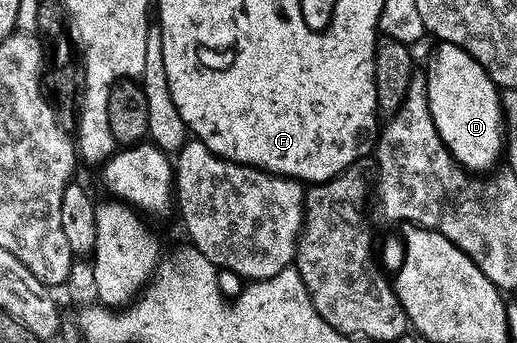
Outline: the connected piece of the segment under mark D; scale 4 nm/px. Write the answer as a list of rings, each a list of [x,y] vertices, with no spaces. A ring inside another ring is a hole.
[[[438,42],[436,46],[437,48],[434,49],[433,56],[429,59],[429,64],[423,68],[425,88],[427,89],[427,105],[431,113],[431,121],[435,121],[435,129],[439,133],[441,140],[447,145],[447,149],[453,154],[453,159],[461,164],[466,171],[470,173],[492,172],[498,166],[497,158],[501,155],[501,99],[497,96],[499,88],[497,84],[491,81],[491,77],[483,69],[483,65],[479,65],[479,61],[475,61],[475,57],[471,57],[471,53],[467,53],[459,45],[451,45],[450,43]]]

